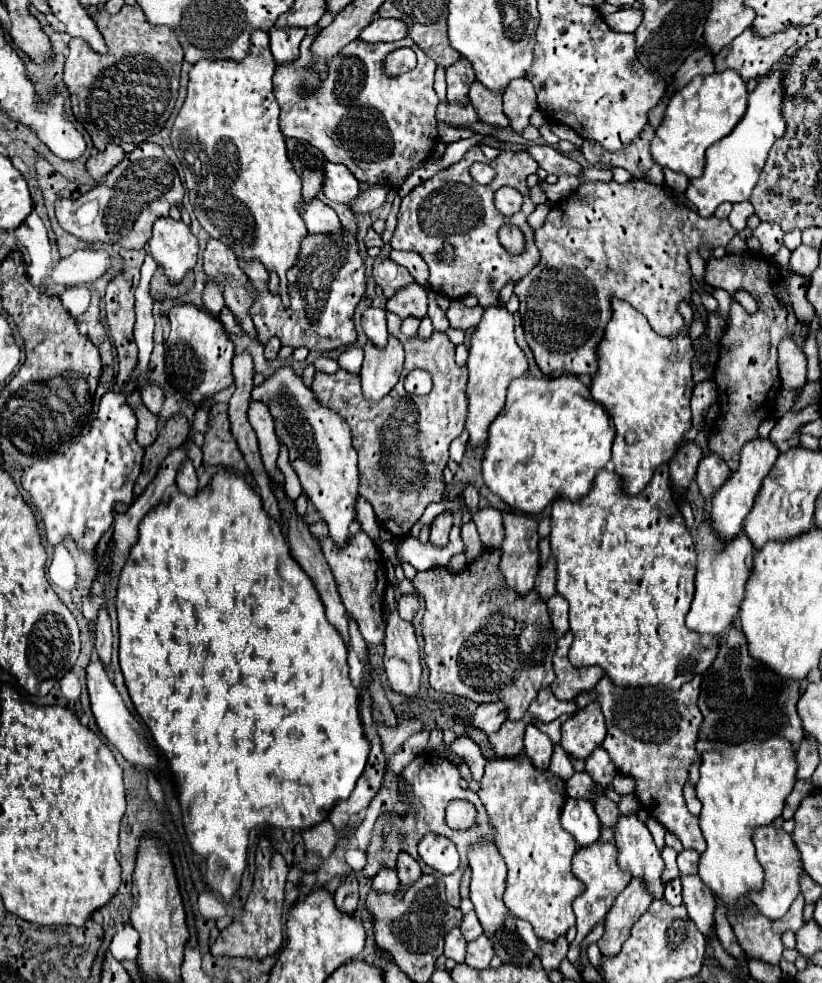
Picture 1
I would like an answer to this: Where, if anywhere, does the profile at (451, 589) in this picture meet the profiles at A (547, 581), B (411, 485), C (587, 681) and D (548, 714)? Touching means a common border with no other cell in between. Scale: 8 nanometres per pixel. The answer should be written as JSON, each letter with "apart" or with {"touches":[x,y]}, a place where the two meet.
{"A":{"touches":[539,595]},"B":"apart","C":{"touches":[552,663]},"D":{"touches":[535,697]}}

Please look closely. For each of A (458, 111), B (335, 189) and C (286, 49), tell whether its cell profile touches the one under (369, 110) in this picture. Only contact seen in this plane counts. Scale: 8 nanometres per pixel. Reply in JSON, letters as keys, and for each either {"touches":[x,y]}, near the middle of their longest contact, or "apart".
{"A":{"touches":[436,111]},"B":{"touches":[346,168]},"C":{"touches":[300,54]}}

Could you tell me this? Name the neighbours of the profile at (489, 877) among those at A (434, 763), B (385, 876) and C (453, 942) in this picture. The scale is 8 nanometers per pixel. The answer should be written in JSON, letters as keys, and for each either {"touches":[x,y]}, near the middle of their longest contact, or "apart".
{"A":{"touches":[476,845]},"B":"apart","C":"apart"}

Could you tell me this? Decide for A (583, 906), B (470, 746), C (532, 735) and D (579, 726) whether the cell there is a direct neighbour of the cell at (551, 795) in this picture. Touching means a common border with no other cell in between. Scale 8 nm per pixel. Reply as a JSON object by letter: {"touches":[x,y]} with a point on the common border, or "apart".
{"A":{"touches":[582,884]},"B":{"touches":[484,771]},"C":{"touches":[533,762]},"D":"apart"}

